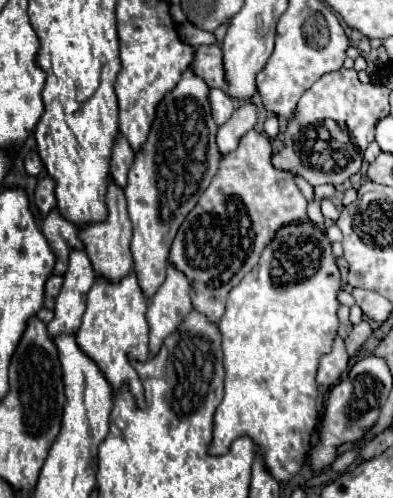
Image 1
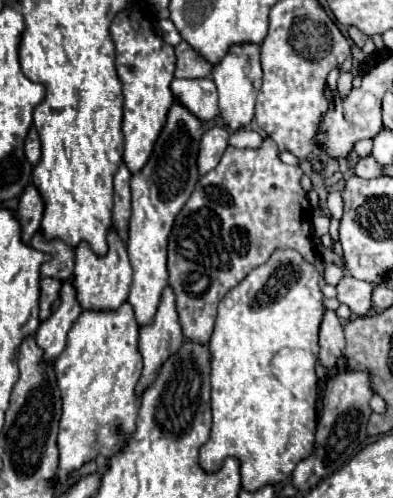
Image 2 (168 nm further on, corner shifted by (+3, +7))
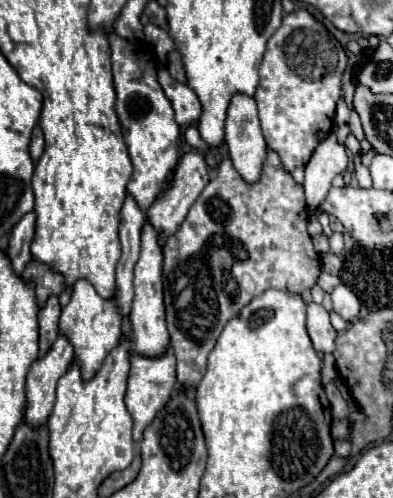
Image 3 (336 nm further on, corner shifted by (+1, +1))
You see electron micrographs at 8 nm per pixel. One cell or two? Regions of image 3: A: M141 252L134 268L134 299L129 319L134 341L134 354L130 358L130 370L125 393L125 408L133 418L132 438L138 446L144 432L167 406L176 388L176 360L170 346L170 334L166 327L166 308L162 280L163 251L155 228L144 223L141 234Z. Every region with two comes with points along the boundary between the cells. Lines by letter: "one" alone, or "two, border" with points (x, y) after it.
A: two, border (169, 345), (160, 356), (150, 357), (134, 354)

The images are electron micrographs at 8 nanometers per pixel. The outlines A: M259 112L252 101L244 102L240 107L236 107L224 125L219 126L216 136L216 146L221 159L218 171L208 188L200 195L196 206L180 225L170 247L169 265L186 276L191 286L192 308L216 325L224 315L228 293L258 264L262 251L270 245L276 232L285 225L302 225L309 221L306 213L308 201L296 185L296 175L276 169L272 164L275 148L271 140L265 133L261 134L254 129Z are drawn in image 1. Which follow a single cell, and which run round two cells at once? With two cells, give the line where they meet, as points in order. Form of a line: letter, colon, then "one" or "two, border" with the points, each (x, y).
A: two, border (253, 129), (250, 129), (239, 140), (237, 146), (221, 159)

